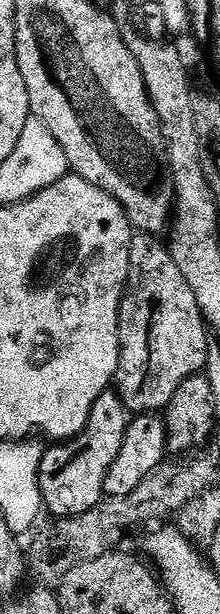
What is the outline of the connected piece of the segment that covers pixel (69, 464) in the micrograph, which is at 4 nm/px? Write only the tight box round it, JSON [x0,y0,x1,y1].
[38,389,128,519]

